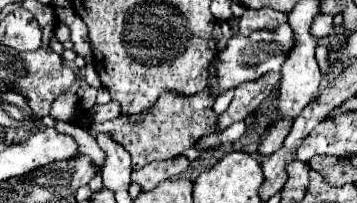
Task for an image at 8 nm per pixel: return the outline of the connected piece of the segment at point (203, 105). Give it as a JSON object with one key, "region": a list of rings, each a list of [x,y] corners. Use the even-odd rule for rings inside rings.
{"region":[[[67,90],[65,94],[57,96],[55,102],[51,104],[51,118],[57,122],[71,122],[83,130],[87,130],[93,138],[97,134],[111,134],[113,140],[117,140],[133,158],[133,168],[139,170],[145,164],[153,160],[167,160],[177,154],[181,154],[185,148],[193,148],[197,138],[205,134],[215,132],[215,122],[217,116],[211,110],[213,108],[213,98],[207,98],[207,90],[191,96],[191,98],[181,98],[179,94],[163,94],[151,110],[145,110],[143,114],[133,114],[133,116],[119,116],[115,120],[107,122],[95,122],[89,112],[75,112],[77,108],[77,94]]]}

